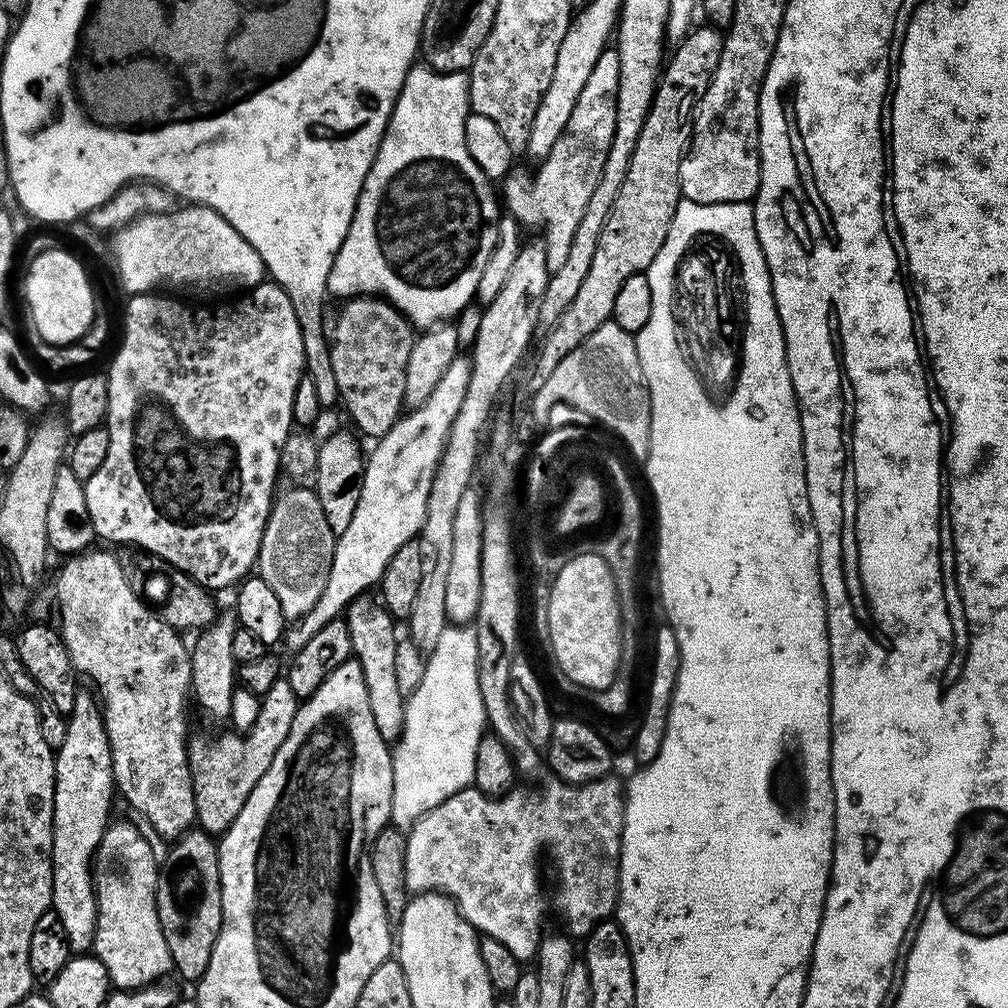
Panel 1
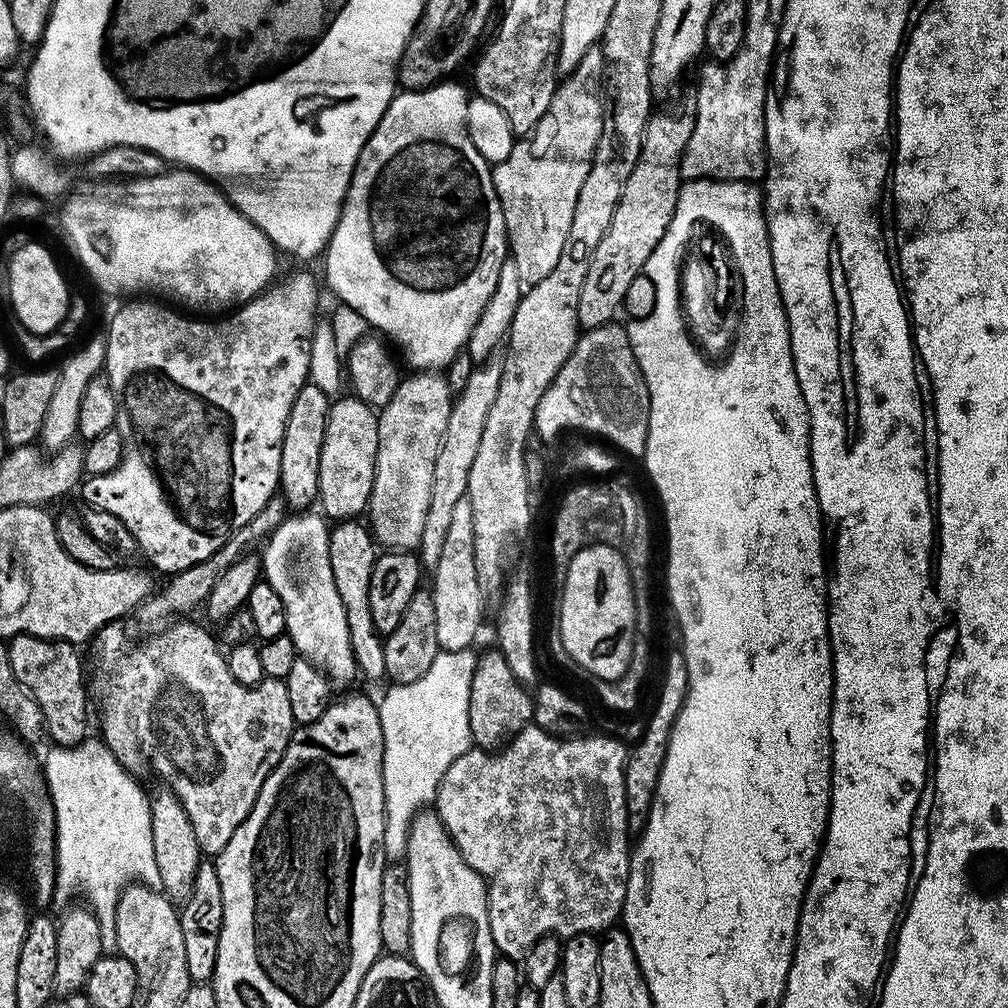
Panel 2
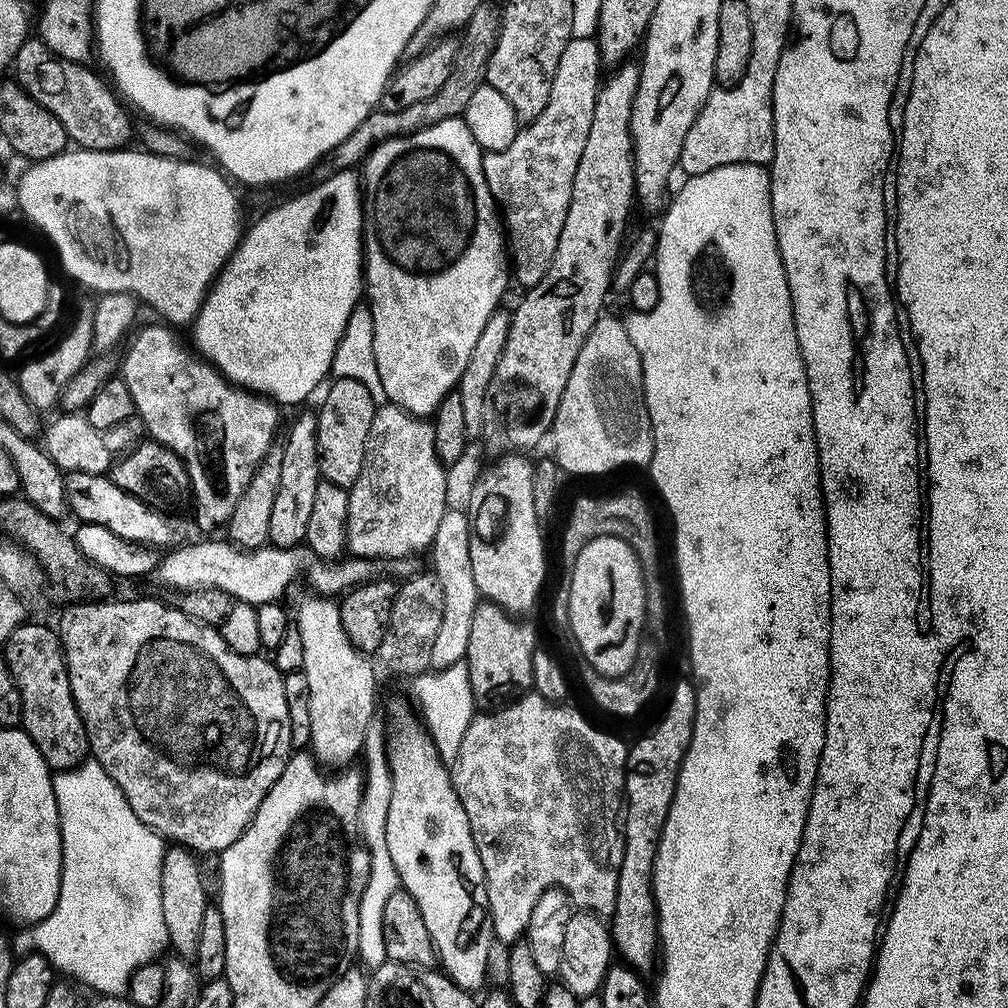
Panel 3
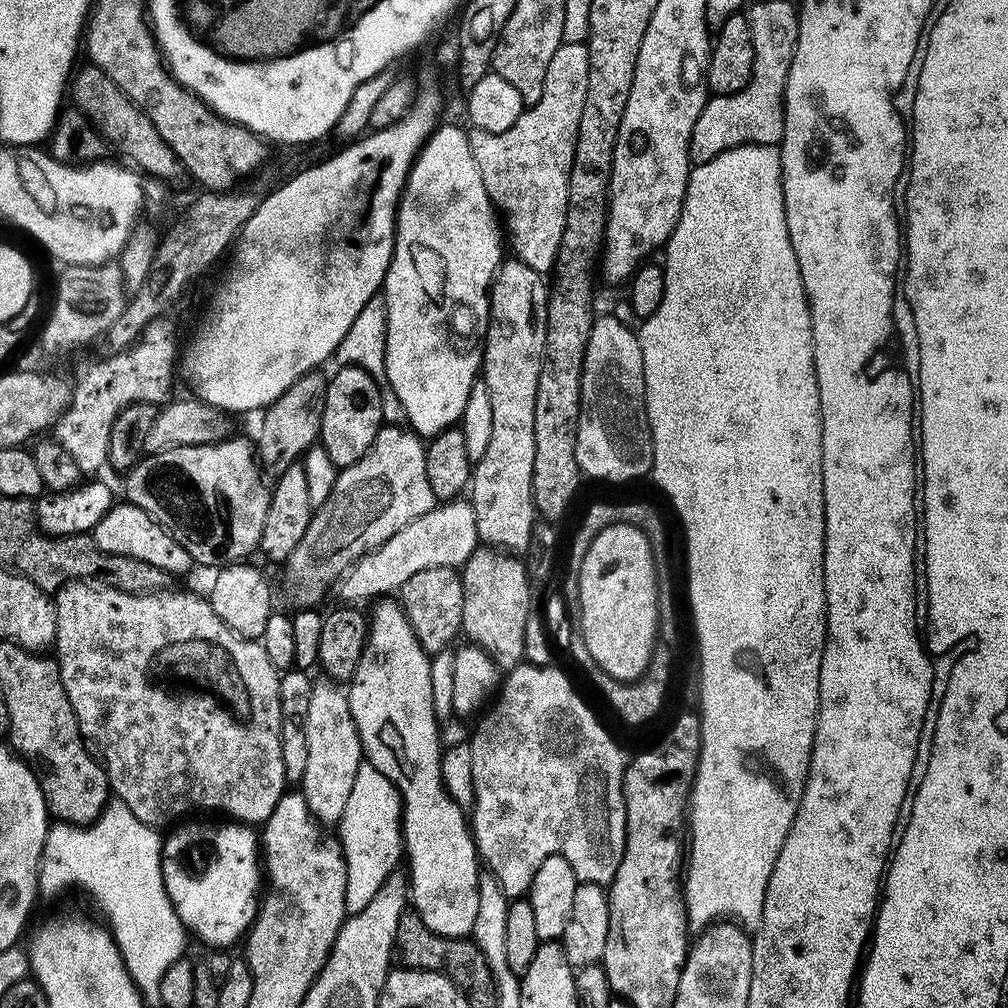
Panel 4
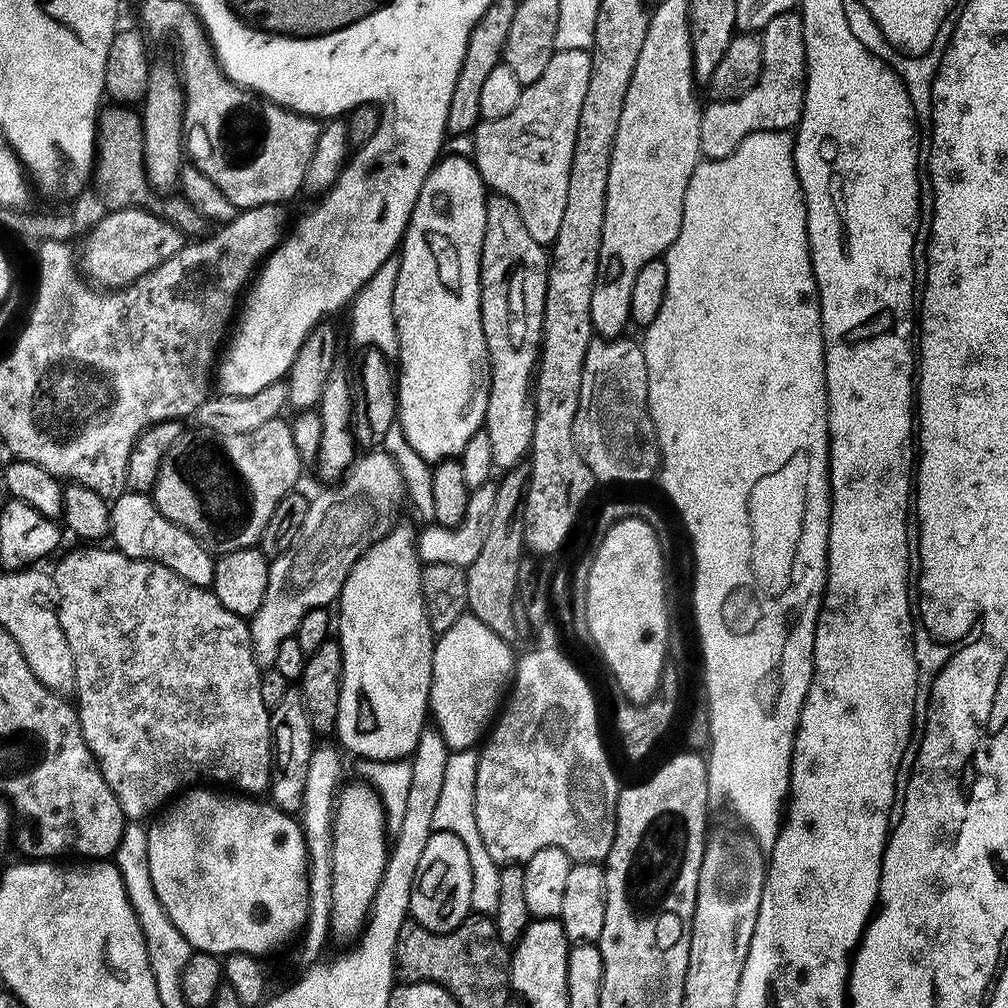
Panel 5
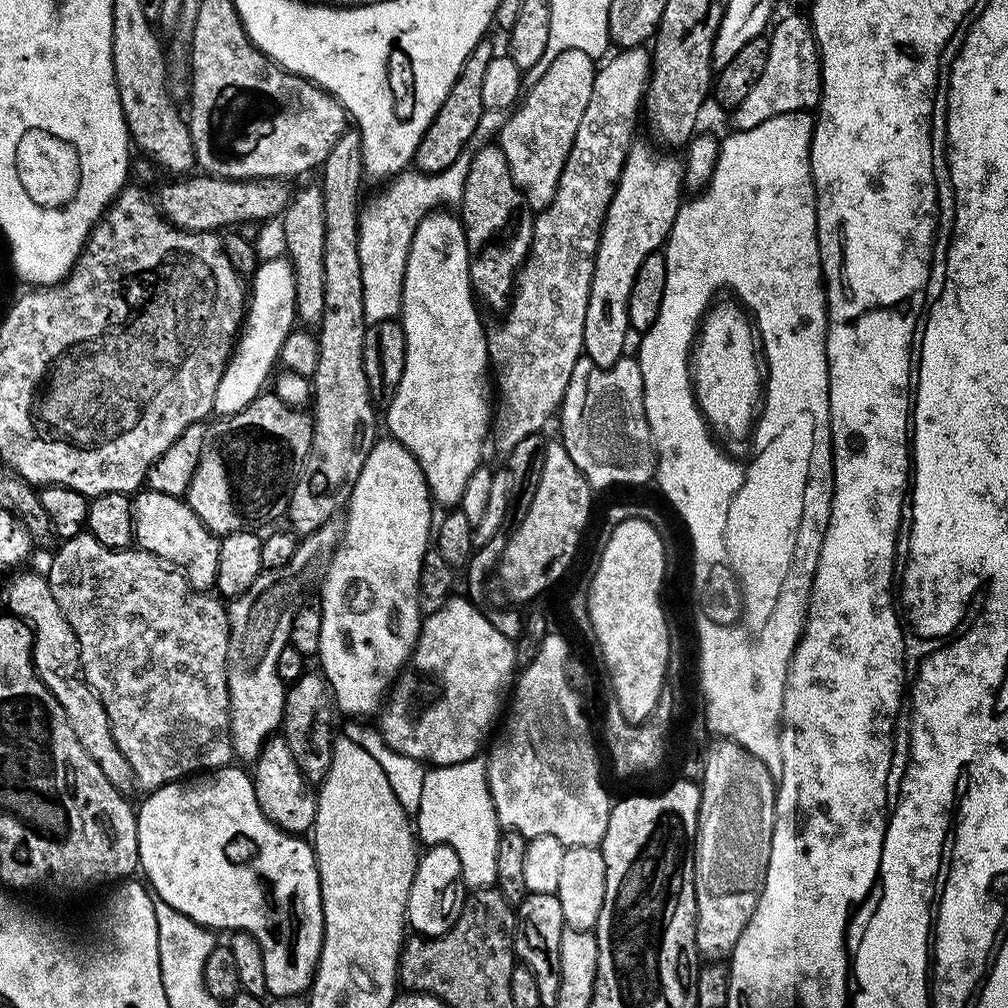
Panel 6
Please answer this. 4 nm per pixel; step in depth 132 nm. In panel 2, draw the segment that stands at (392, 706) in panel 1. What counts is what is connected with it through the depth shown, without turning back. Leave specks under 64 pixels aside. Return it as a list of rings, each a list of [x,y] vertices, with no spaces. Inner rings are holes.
[[[359,519],[341,520],[331,525],[330,570],[334,570],[334,586],[338,586],[338,598],[342,598],[342,610],[346,610],[346,626],[350,626],[350,650],[356,659],[361,677],[368,680],[385,679],[384,639],[370,618],[370,570],[378,555],[378,545],[367,525]]]

